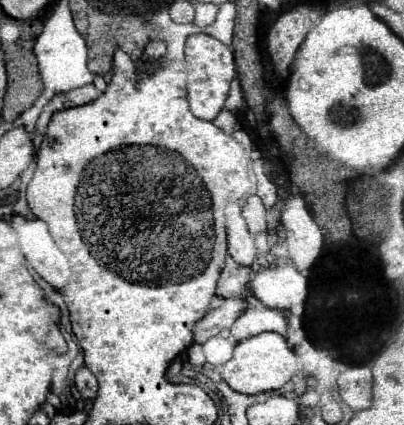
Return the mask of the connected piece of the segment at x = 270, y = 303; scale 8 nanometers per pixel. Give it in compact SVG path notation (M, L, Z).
M276 263L270 268L260 268L250 284L252 294L268 308L288 310L294 304L302 304L306 298L306 278L294 270L291 263Z

